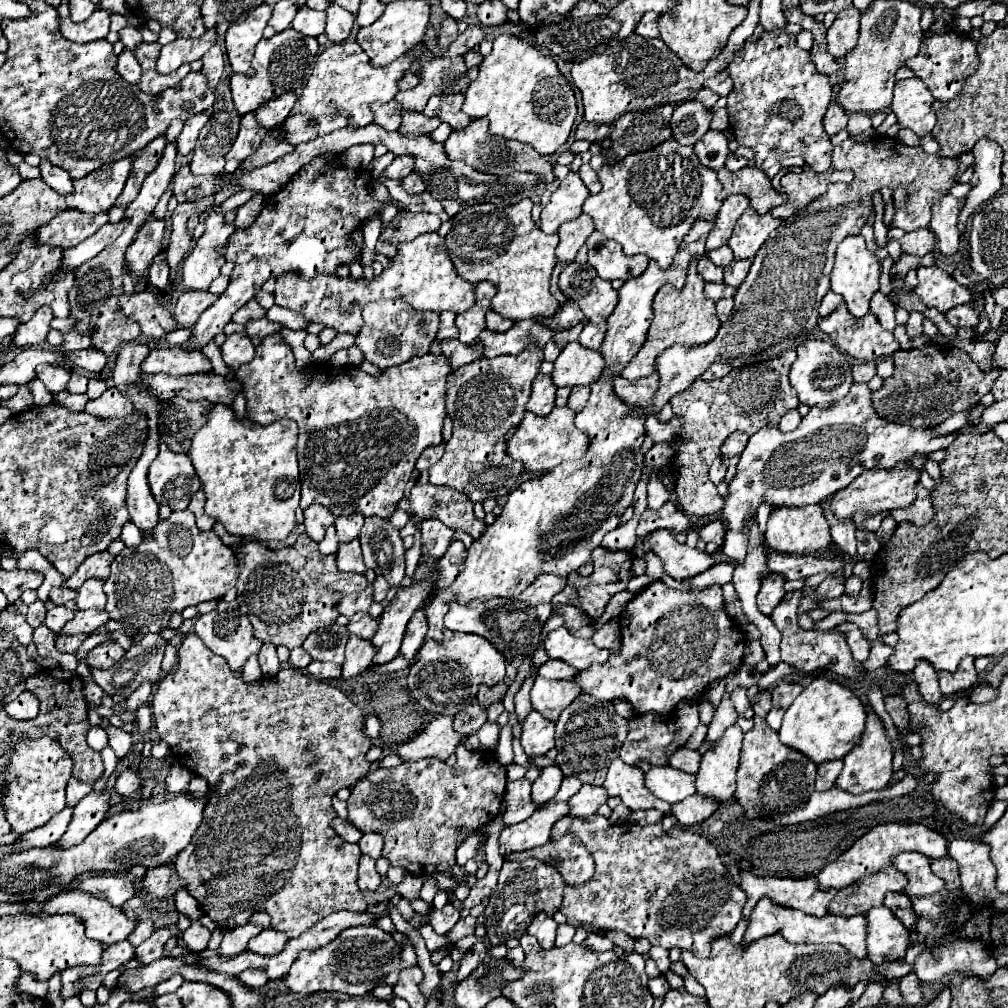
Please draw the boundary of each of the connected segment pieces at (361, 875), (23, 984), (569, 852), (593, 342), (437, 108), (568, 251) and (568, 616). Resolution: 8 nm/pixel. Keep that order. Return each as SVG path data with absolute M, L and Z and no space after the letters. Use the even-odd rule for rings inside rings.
M370 856L360 858L360 868L358 868L358 888L364 892L374 892L380 886L380 874L376 872L374 860Z
M20 976L20 982L18 982L16 990L20 994L28 994L28 996L34 996L34 998L44 998L46 992L48 992L48 984L32 980L32 976Z
M566 836L564 840L560 840L560 844L554 844L552 848L534 848L532 852L512 854L510 858L520 860L526 856L534 856L546 864L552 864L552 860L556 860L558 870L568 884L582 884L590 878L594 868L592 856L588 856L584 844L580 844L580 840L572 840L572 836Z
M588 322L584 326L578 342L584 344L586 348L590 348L590 350L600 350L600 346L604 342L604 336L606 336L606 322L602 322L602 324L590 324Z
M462 94L432 96L424 108L424 114L438 116L440 120L448 122L452 126L452 130L460 130L460 128L466 128L470 122L470 116L466 116L462 112L462 102L464 102Z
M582 214L578 216L576 220L572 222L566 222L560 226L558 230L558 236L560 236L560 242L556 246L556 260L558 260L558 266L560 264L566 264L566 262L572 262L576 258L576 252L580 250L580 246L586 242L586 238L594 232L592 228L592 220L590 216Z
M552 604L552 616L564 616L564 626L574 632L575 636L592 639L594 629L592 620L574 606Z

